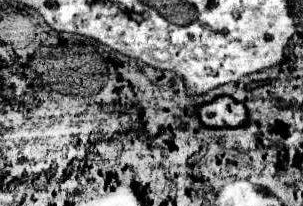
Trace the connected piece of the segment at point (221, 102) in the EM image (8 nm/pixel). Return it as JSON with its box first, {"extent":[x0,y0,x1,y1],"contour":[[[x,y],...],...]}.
{"extent":[198,96,248,128],"contour":[[[220,96],[212,104],[200,106],[198,116],[202,124],[212,128],[238,128],[248,120],[246,106],[230,96]]]}

